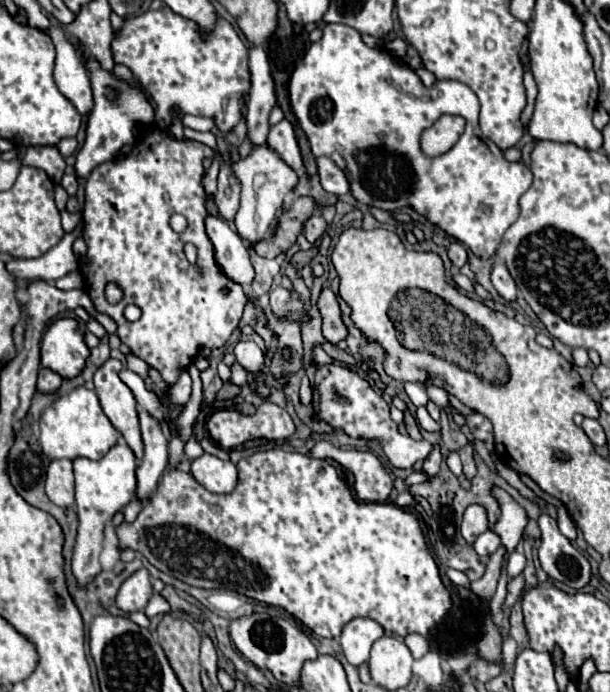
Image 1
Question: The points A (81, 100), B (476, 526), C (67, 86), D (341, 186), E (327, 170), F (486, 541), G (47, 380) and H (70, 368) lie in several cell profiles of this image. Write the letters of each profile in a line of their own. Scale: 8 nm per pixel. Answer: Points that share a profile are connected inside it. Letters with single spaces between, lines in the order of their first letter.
A C
B
D E
F
G
H

